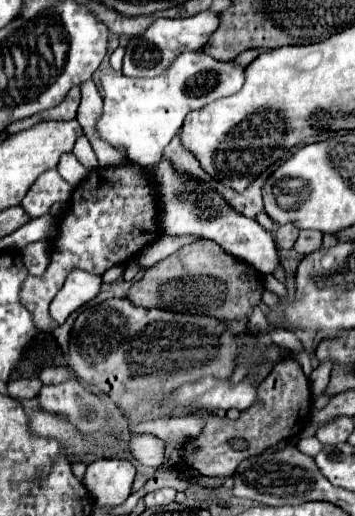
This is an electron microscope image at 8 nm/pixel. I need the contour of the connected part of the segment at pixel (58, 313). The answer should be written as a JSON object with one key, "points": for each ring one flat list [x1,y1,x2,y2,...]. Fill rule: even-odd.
{"points":[[74,269,68,275,64,287,50,303,50,315,54,317,54,321,62,325,70,317,70,313,74,313,78,307,82,307,100,293,100,285,102,279,98,275,90,275,86,271]]}

